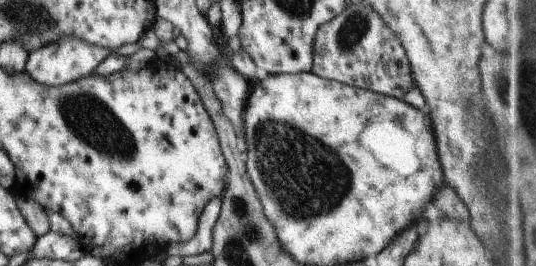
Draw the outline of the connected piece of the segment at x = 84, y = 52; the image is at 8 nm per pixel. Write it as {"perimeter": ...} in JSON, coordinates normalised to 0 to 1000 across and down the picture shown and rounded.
{"perimeter":[[[119,132],[101,158],[86,162],[52,199],[45,267],[69,312],[104,323],[174,274],[179,252],[207,192],[188,173],[170,169],[140,135]]]}

